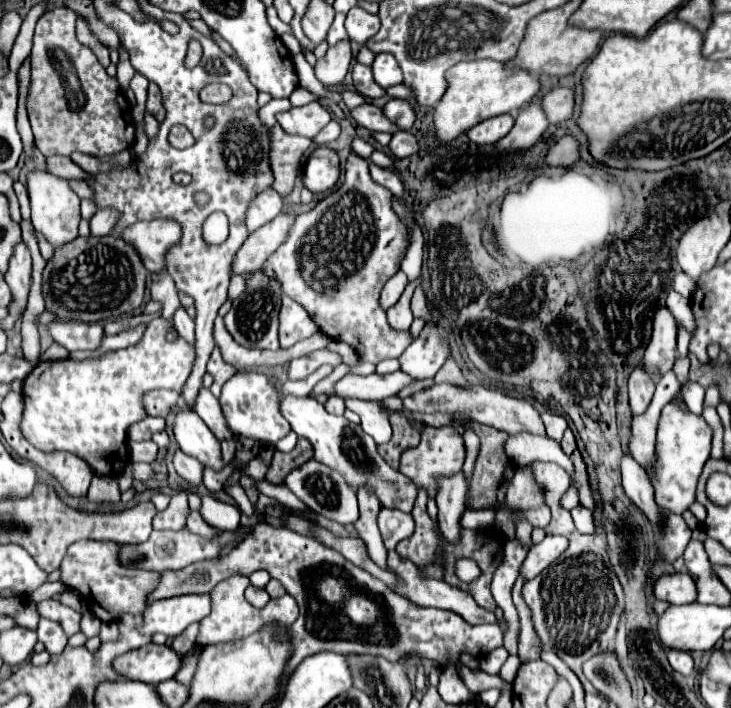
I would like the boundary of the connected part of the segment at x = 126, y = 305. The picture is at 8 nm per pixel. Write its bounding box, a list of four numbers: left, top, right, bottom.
[42,236,148,322]

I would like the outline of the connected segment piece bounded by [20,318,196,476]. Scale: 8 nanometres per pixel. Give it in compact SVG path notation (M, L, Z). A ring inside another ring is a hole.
M154 318L148 326L146 326L146 332L142 336L142 340L126 350L116 350L116 352L110 352L108 356L102 356L102 358L96 358L96 360L56 360L56 362L38 362L38 366L26 376L24 380L24 388L22 388L22 394L24 394L24 416L22 416L22 432L24 436L28 438L28 442L40 450L66 450L66 452L72 452L76 456L80 456L82 460L86 460L90 464L90 468L96 472L96 474L108 474L108 476L116 476L128 462L128 428L146 418L146 412L140 404L142 400L142 394L148 392L148 390L156 390L156 388L168 388L168 390L176 390L180 392L184 388L184 382L186 378L190 376L192 372L192 366L194 366L194 358L196 358L196 352L194 348L184 342L182 338L178 342L168 342L166 340L166 322L156 322L160 318Z

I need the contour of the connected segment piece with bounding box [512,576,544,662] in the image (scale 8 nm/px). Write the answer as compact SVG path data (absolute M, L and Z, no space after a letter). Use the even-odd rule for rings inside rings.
M520 576L514 584L514 590L512 590L512 598L514 598L514 606L518 610L518 616L520 616L520 642L518 642L518 658L524 662L524 660L538 660L544 646L540 642L540 638L536 636L536 630L534 630L534 624L532 624L532 612L528 608L528 604L524 602L522 598L522 586L524 586L524 578Z

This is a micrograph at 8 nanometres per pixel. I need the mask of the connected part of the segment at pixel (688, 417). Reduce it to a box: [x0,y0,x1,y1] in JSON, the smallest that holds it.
[652,400,712,514]

